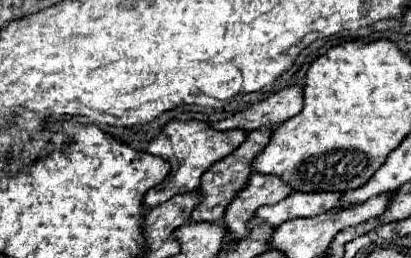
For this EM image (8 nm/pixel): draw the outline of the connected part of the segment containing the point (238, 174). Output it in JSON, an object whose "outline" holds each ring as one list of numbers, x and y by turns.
{"outline":[[264,128,264,130,252,130,248,132,248,138,244,140,242,146,238,146,230,156,222,158,220,162,216,162,204,176,202,176,202,184,200,184,200,194,202,194,202,202,198,204,198,208,194,208,192,212,192,222,222,222,224,212,228,208,228,204,232,202,232,198,236,196,236,192,240,192,246,184,248,178,252,174,250,168,250,160,254,160,254,156,258,156,258,152,262,150,262,146,266,146,270,142,272,130]]}

